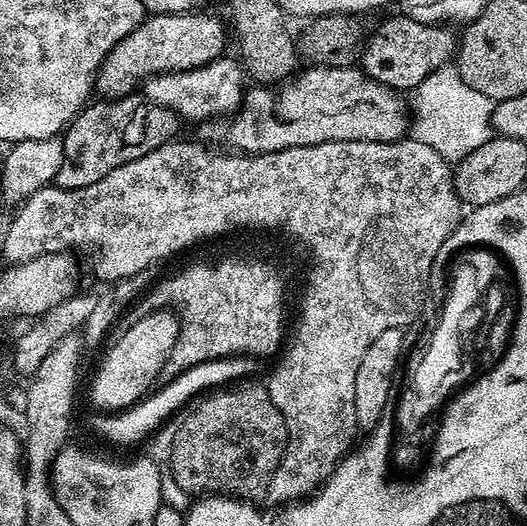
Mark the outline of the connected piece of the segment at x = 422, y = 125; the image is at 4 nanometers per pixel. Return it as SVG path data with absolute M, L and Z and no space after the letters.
M446 66L427 74L419 86L412 89L407 100L407 108L411 113L412 139L423 142L423 146L431 146L435 154L444 160L456 162L462 160L471 150L479 150L483 142L494 135L493 105L494 101L487 94L479 94L479 90L471 90L467 82L458 74L456 67Z

